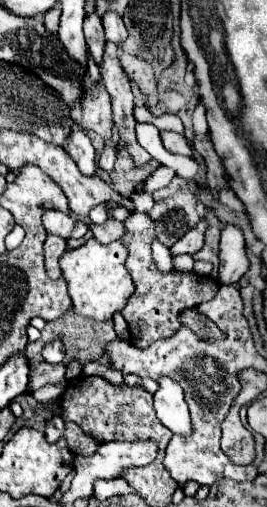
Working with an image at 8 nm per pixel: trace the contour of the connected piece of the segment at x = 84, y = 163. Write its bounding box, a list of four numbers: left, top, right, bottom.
[65,129,97,175]

